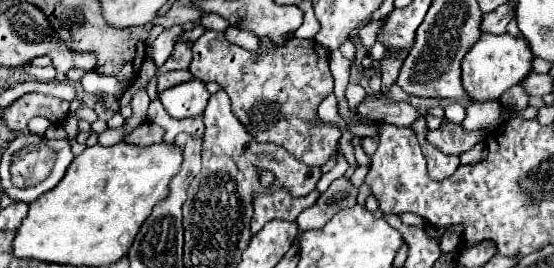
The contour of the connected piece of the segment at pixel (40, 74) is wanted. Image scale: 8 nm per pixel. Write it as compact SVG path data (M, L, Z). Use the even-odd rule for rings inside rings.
M26 64L22 70L24 70L26 74L30 74L34 80L42 80L42 82L50 82L50 80L56 78L56 70L54 70L52 64L50 64L50 66L44 66L44 68L34 68L34 66Z

